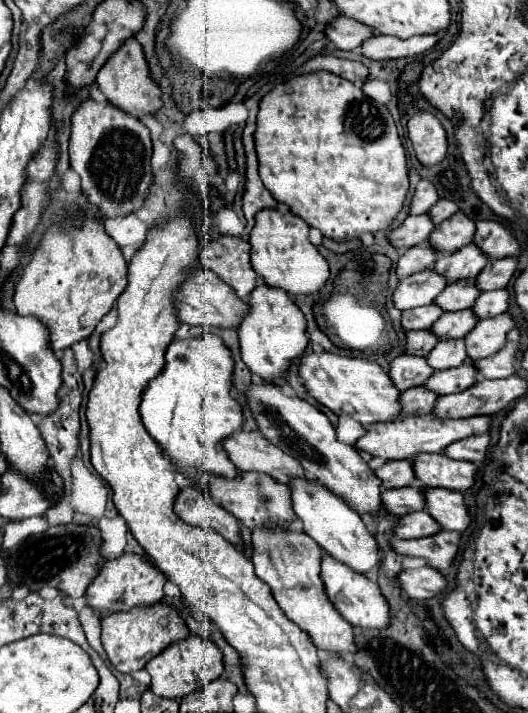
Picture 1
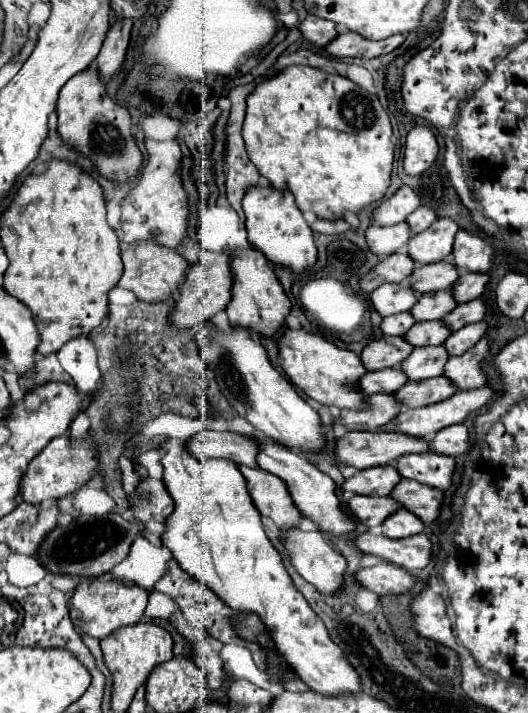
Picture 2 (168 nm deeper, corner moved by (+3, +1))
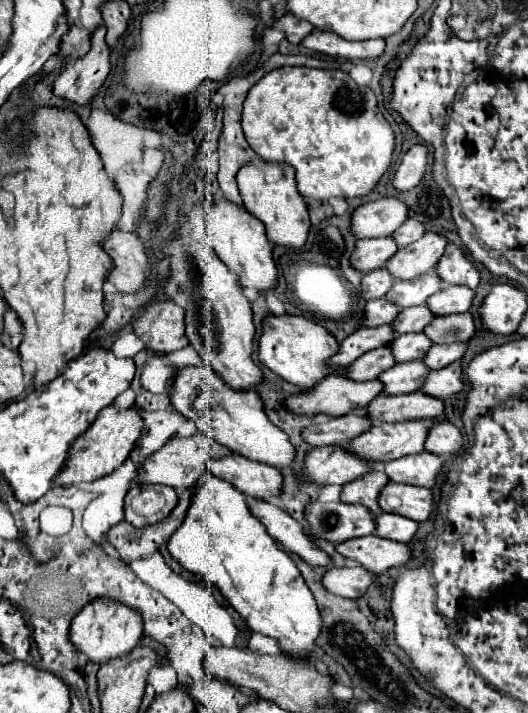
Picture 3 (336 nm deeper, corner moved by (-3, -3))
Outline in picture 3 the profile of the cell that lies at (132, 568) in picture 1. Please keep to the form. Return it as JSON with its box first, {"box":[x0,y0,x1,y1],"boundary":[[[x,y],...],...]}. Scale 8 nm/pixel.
{"box":[71,598,143,664],"boundary":[[[93,598],[71,622],[71,642],[89,660],[99,664],[131,652],[137,646],[141,634],[143,618],[139,618],[139,612],[131,610],[131,606],[123,606],[123,602],[113,602],[107,598]]]}

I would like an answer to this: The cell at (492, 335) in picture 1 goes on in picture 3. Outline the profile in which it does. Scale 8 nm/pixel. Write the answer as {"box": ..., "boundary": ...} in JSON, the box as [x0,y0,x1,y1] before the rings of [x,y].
{"box":[423,342,467,370],"boundary":[[[457,342],[457,344],[433,344],[431,350],[427,352],[427,356],[423,358],[423,362],[431,368],[431,370],[439,370],[449,366],[451,362],[463,358],[467,352],[467,342]]]}

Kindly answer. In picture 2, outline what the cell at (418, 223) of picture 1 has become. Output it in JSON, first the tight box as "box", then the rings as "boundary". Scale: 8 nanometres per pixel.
{"box":[365,224,411,256],"boundary":[[[395,224],[395,226],[369,226],[365,230],[365,240],[367,246],[373,254],[377,256],[389,256],[395,252],[403,252],[401,248],[409,242],[411,234],[409,228],[403,224]]]}

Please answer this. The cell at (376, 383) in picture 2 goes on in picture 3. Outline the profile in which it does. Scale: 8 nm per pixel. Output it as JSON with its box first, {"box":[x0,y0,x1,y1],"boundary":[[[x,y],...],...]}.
{"box":[285,376,383,416],"boundary":[[[327,376],[313,390],[303,392],[301,396],[289,398],[285,404],[289,410],[317,416],[317,414],[333,414],[343,416],[357,408],[367,408],[371,398],[377,398],[383,392],[383,382],[355,382],[351,378]]]}

